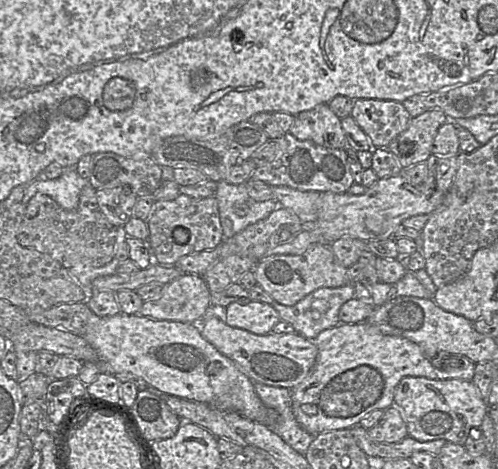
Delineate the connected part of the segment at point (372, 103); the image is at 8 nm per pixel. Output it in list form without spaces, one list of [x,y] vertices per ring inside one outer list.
[[[374,98],[357,99],[350,116],[368,136],[374,148],[387,148],[408,127],[412,118],[401,102]]]

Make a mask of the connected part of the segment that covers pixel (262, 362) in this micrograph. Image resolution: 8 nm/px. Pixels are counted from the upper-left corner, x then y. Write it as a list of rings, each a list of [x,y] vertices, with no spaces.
[[[212,307],[207,310],[206,318],[198,325],[202,336],[221,354],[231,359],[253,382],[294,388],[304,380],[316,361],[317,347],[314,341],[296,332],[253,334],[229,326],[218,315],[213,314]]]

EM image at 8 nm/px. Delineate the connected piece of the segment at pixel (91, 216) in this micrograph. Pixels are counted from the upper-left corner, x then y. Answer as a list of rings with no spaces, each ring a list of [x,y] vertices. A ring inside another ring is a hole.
[[[87,184],[80,193],[78,207],[68,211],[51,197],[34,195],[27,204],[17,233],[19,244],[48,254],[68,270],[75,266],[99,268],[115,258],[116,228],[99,208],[97,190]]]

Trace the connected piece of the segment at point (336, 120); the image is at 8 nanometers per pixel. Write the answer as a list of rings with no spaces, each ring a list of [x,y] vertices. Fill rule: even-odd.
[[[321,104],[295,116],[289,132],[298,140],[312,141],[326,148],[348,150],[350,147],[341,125],[341,119]]]

